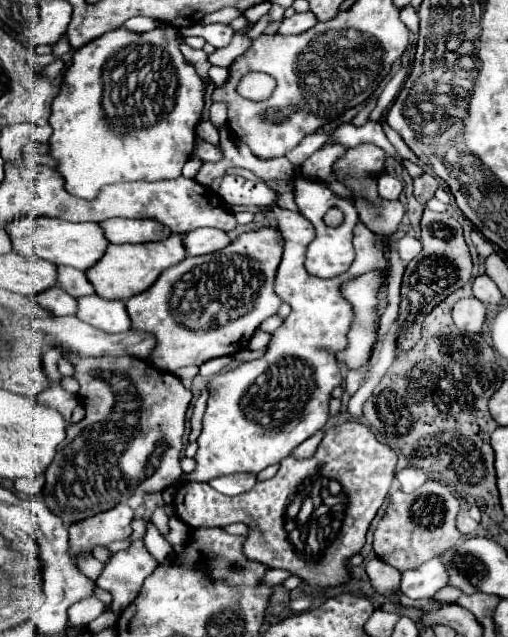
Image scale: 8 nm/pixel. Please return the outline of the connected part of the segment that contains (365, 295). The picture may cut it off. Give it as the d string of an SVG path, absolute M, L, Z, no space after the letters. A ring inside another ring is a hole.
M371 271L343 285L345 299L351 301L355 307L355 323L349 331L349 347L337 353L337 359L341 359L349 369L357 369L369 361L371 347L375 343L375 303L381 277L383 275L379 271Z

